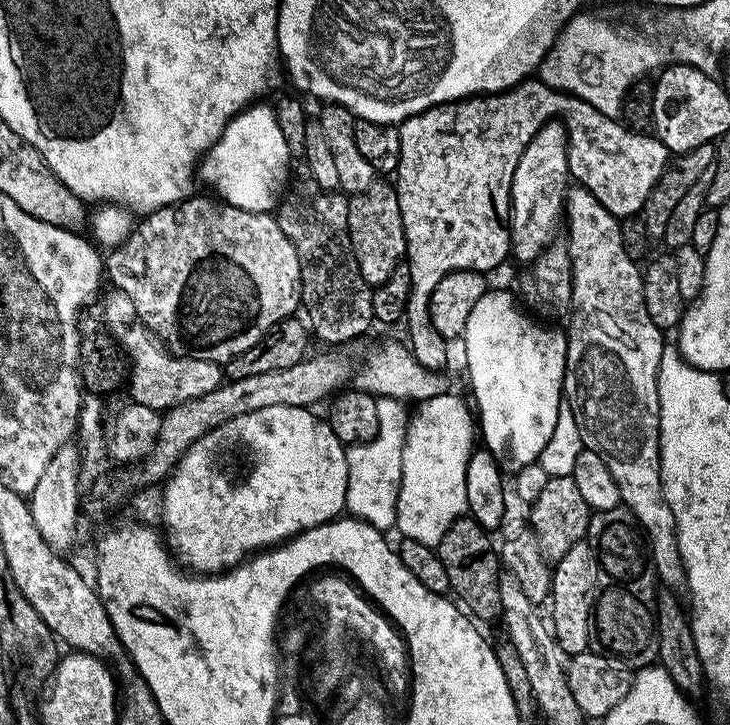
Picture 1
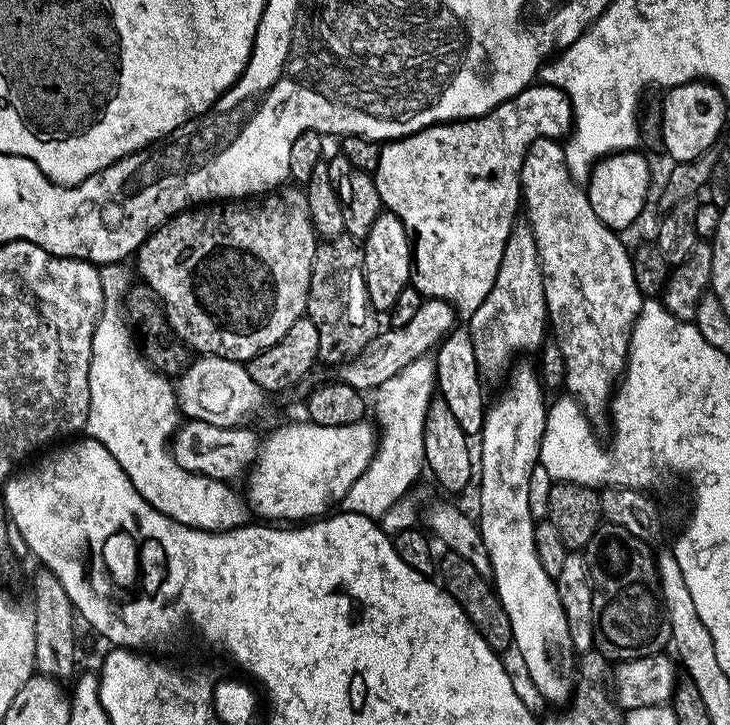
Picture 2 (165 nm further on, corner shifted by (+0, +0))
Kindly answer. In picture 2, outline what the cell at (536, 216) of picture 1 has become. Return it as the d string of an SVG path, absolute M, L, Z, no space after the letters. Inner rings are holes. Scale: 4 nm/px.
M517 222L512 228L510 238L506 242L506 250L502 250L502 262L498 266L498 278L494 278L494 286L490 286L490 294L486 294L486 302L478 306L470 314L466 327L472 333L474 355L480 375L485 381L496 380L504 371L513 367L519 352L535 353L545 343L544 331L549 331L550 317L546 298L544 297L544 275L538 258L538 246L534 242L532 228L526 222Z

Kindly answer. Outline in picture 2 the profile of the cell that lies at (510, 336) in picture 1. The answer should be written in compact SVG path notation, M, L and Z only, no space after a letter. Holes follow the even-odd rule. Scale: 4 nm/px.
M517 363L513 369L512 375L514 374L514 380L507 386L506 392L502 393L493 404L491 401L490 407L485 411L484 427L478 435L478 442L480 442L480 452L478 448L478 484L480 480L480 516L478 515L478 523L480 525L480 533L482 534L482 542L486 542L486 554L490 554L490 566L492 567L491 583L494 585L495 594L502 602L502 606L512 623L512 643L515 651L520 651L520 656L524 659L524 668L528 671L528 676L532 679L533 686L550 703L556 704L552 706L564 706L572 698L578 653L574 645L570 642L570 626L566 626L566 610L562 610L562 598L558 598L555 579L550 574L546 574L546 570L542 568L542 562L538 560L538 550L534 546L534 530L536 529L537 521L533 520L530 514L530 474L538 467L538 461L540 460L540 444L544 440L548 404L546 403L546 399L544 400L546 389L540 382L539 371L533 365L531 368L528 364L519 364Z

